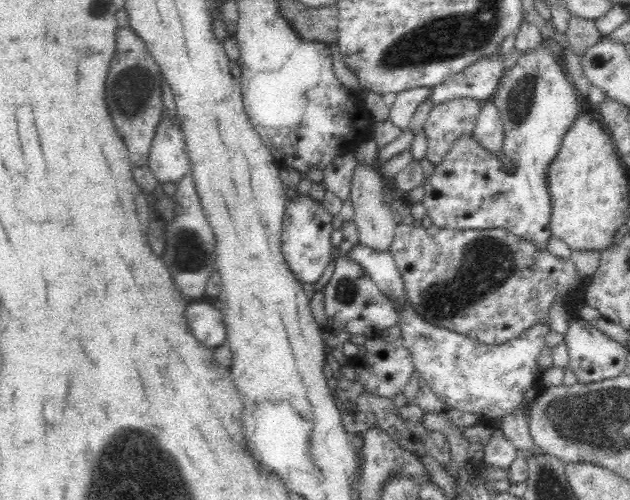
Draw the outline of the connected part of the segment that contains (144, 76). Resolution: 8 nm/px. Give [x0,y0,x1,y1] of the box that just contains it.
[106,27,165,169]

